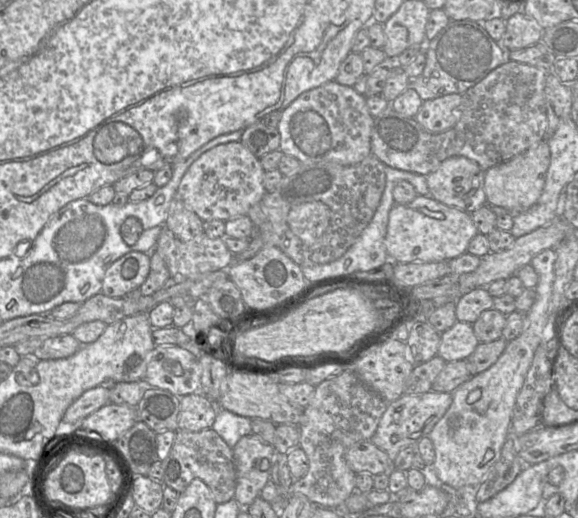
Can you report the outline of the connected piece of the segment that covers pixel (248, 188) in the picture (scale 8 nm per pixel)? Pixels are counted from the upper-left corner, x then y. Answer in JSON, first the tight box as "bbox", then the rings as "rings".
{"bbox":[176,141,266,222],"rings":[[[240,141],[219,144],[190,165],[178,185],[176,198],[182,200],[203,222],[226,222],[247,215],[252,206],[261,202],[266,193],[263,186],[264,173],[260,159]]]}

